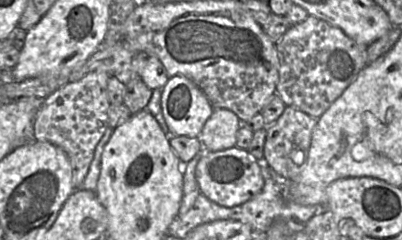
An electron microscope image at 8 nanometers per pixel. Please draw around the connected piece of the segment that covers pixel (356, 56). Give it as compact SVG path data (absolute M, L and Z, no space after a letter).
M315 16L292 25L275 43L279 72L276 93L286 106L318 119L367 65L367 47L356 43L341 29Z

